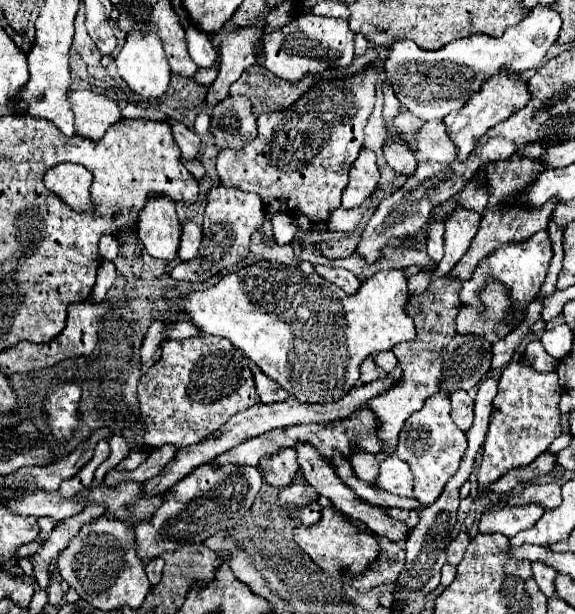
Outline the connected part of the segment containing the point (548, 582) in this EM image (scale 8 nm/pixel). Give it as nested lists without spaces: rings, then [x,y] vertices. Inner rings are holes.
[[[538,561],[532,563],[532,573],[534,573],[534,581],[538,583],[540,591],[546,595],[546,597],[552,597],[554,595],[554,577],[556,577],[556,571],[554,569],[548,569],[548,565],[540,565]]]

